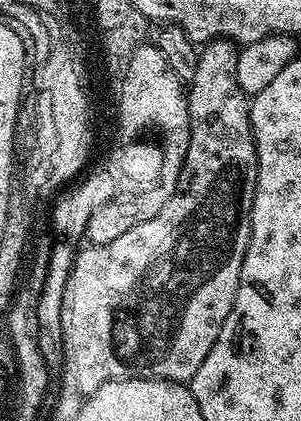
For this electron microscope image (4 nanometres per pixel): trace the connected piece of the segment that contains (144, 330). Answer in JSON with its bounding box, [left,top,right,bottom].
[60,39,258,395]

